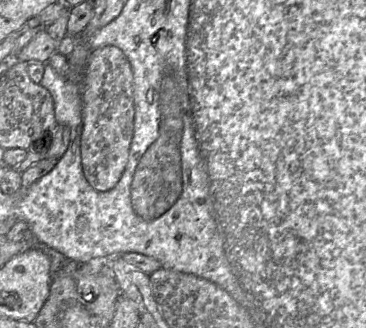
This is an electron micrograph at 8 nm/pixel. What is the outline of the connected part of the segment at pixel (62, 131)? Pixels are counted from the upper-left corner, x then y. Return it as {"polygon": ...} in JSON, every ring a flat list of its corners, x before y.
{"polygon":[[57,125,52,133,47,133,38,139,44,140,41,144,37,145,37,140,31,144,26,159,16,169,23,173,43,159,61,159,69,147,70,134,68,126]]}

